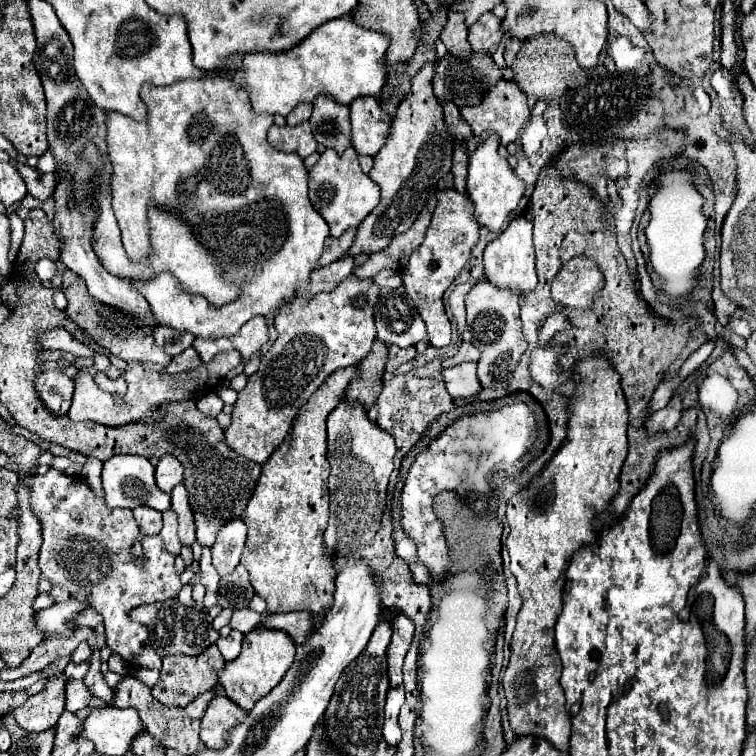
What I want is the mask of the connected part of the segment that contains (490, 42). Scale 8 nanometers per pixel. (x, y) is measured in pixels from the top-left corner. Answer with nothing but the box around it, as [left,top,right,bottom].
[468,12,504,54]

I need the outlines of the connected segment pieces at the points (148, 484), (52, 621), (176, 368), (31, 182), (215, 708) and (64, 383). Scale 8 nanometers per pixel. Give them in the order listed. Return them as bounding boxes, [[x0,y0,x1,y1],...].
[[102,454,170,512],[36,598,90,636],[166,346,202,374],[18,164,56,202],[200,694,246,748],[34,370,74,416]]

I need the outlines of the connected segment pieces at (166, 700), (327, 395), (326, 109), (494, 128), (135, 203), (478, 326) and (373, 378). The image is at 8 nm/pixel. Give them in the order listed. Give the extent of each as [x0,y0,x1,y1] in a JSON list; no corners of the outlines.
[[152,644,226,708],[242,368,356,630],[310,96,352,154],[460,80,530,146],[106,74,328,338],[462,280,528,390],[346,340,388,408]]

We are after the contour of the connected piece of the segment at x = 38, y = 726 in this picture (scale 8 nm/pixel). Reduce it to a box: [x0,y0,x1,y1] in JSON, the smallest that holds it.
[10,672,66,732]

